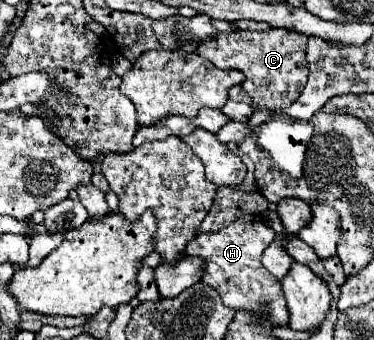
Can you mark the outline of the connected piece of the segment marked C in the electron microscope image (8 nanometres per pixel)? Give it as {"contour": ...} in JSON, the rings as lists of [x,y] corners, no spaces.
{"contour":[[[276,28],[268,32],[234,30],[230,34],[220,34],[216,40],[200,44],[196,52],[222,70],[240,70],[246,76],[242,88],[256,104],[264,108],[284,108],[300,96],[300,90],[304,90],[304,78],[308,78],[306,40],[308,38],[304,38],[304,34],[292,34]]]}

